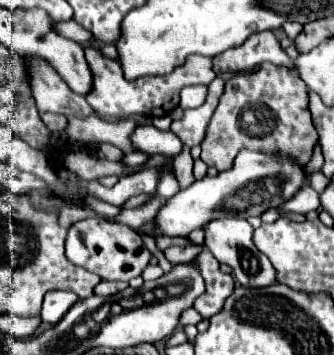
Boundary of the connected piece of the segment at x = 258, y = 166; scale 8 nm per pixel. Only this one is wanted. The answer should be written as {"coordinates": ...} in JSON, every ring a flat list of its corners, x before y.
{"coordinates":[[241,151,229,171,223,171,217,177,203,177,201,181,195,181,187,189,179,191,175,197,167,199,153,219,155,237,165,235,187,239,191,231,203,229,203,225,215,221,217,217,259,217,265,209,277,209,281,203,291,199,301,185,307,185,307,177,303,167,293,161,285,157,283,161,277,161,273,155]]}

